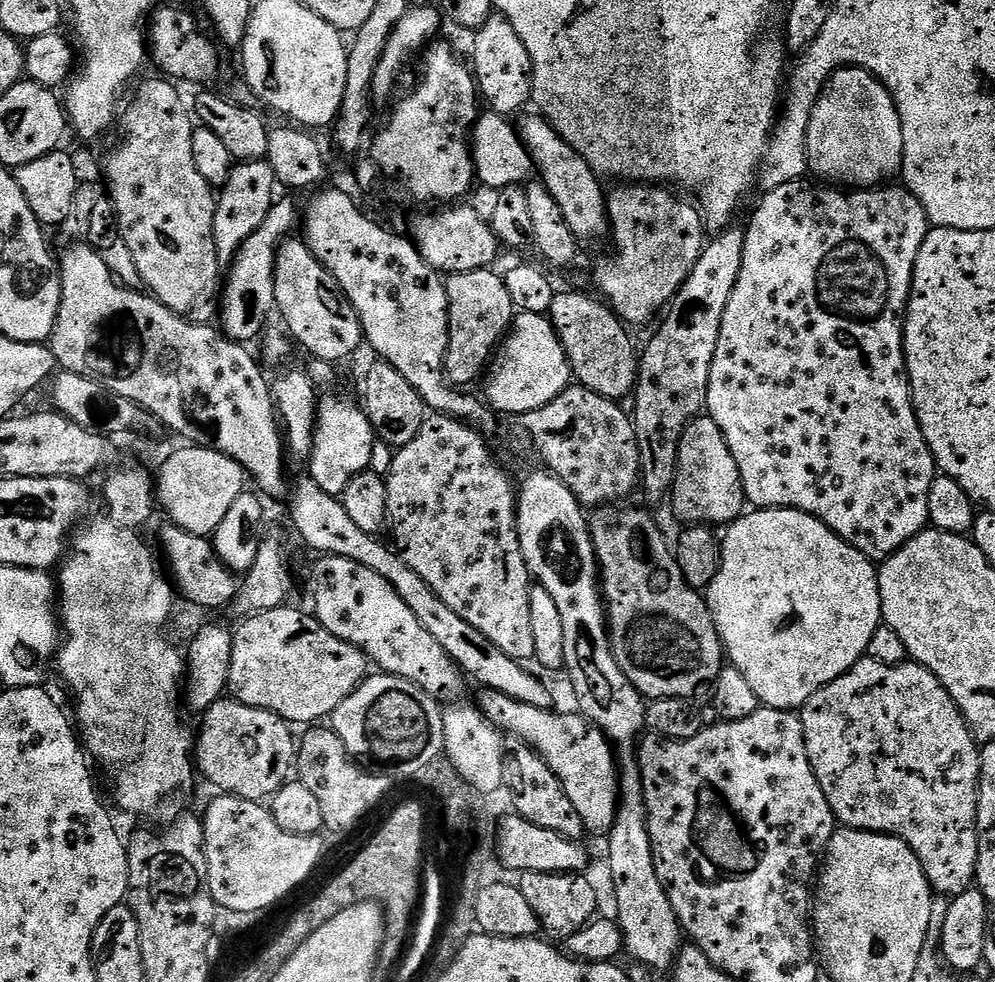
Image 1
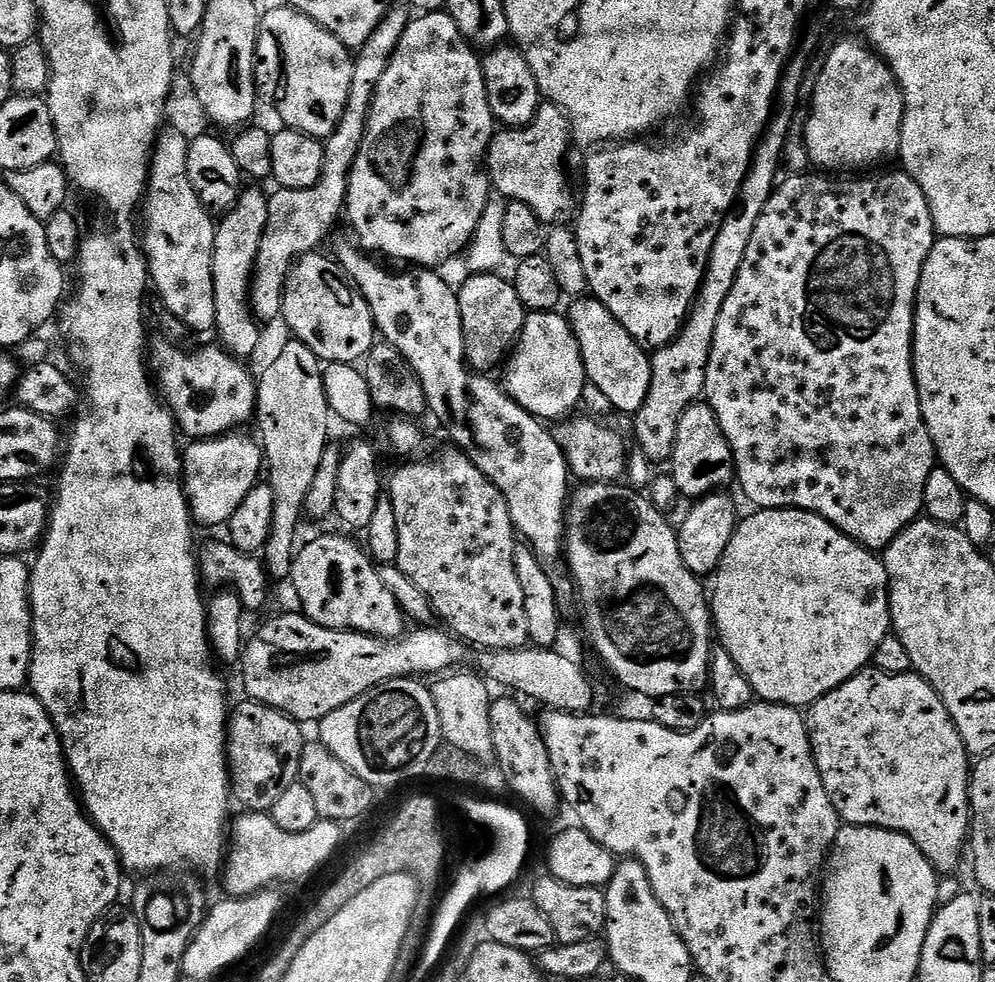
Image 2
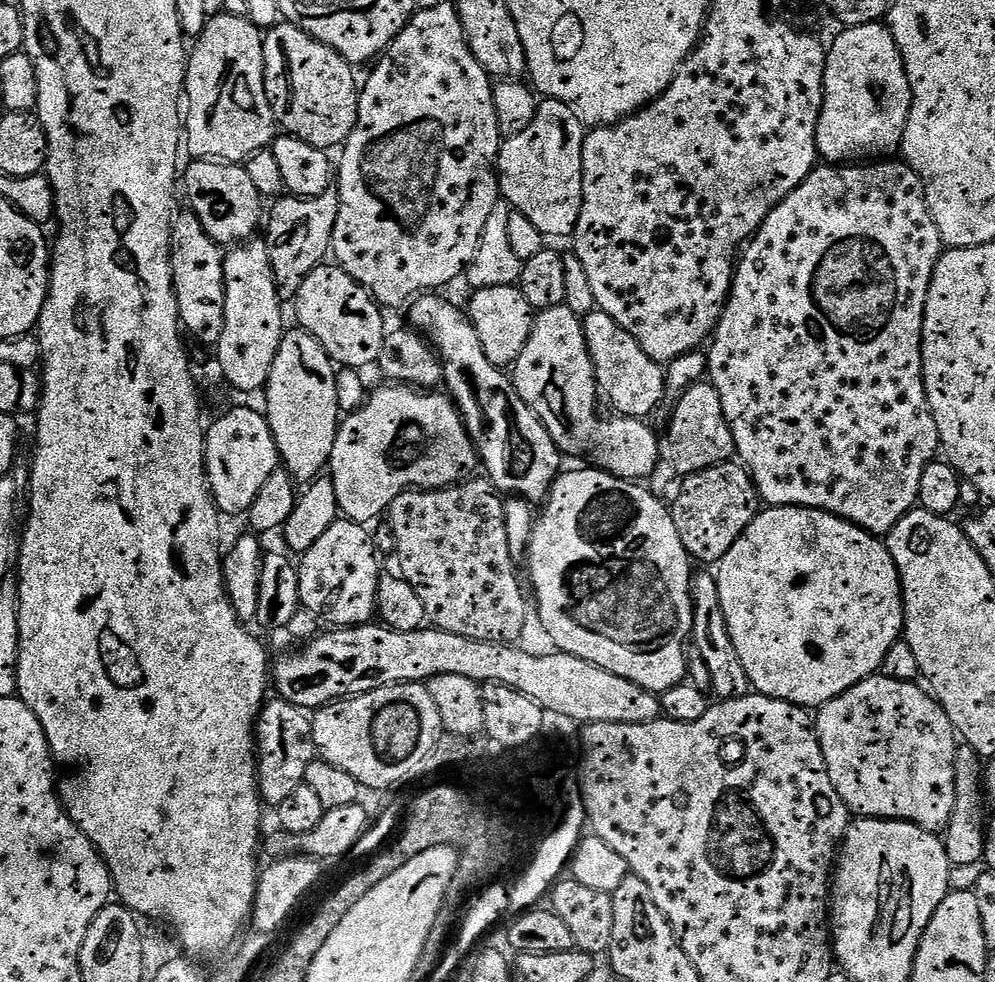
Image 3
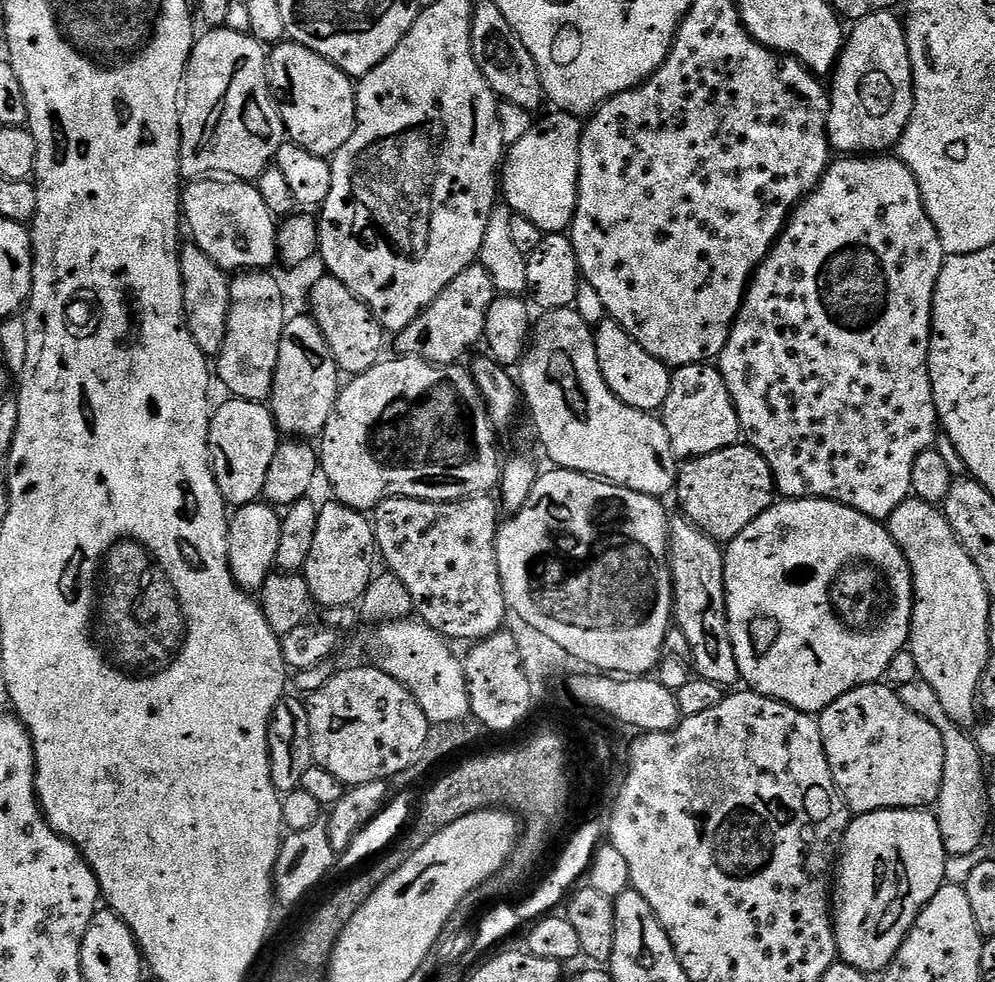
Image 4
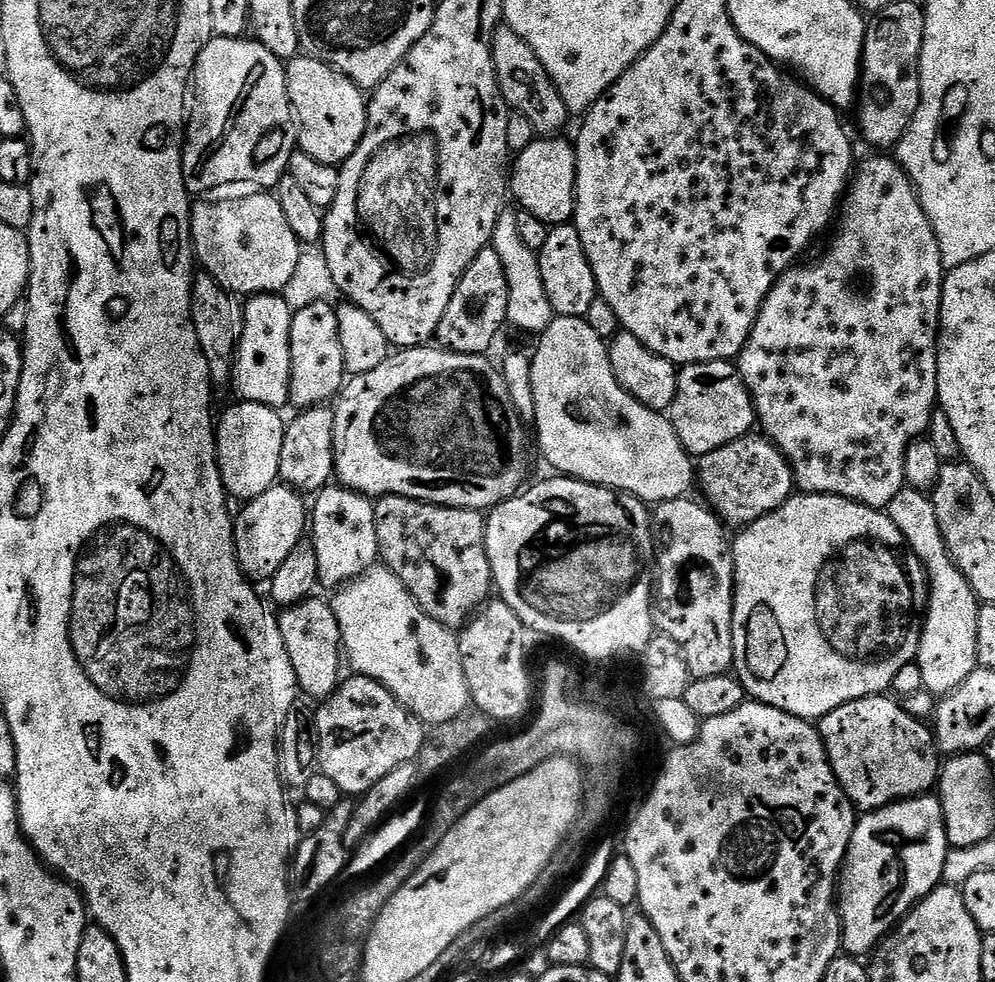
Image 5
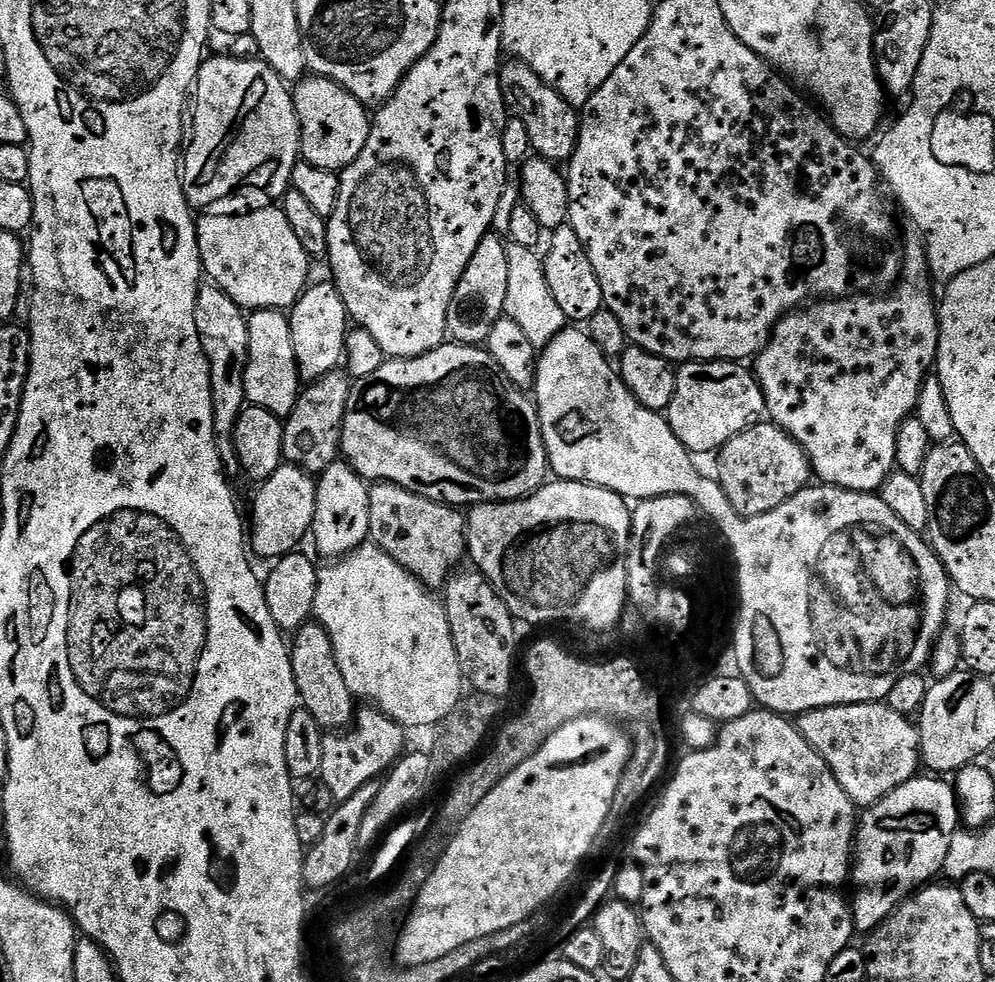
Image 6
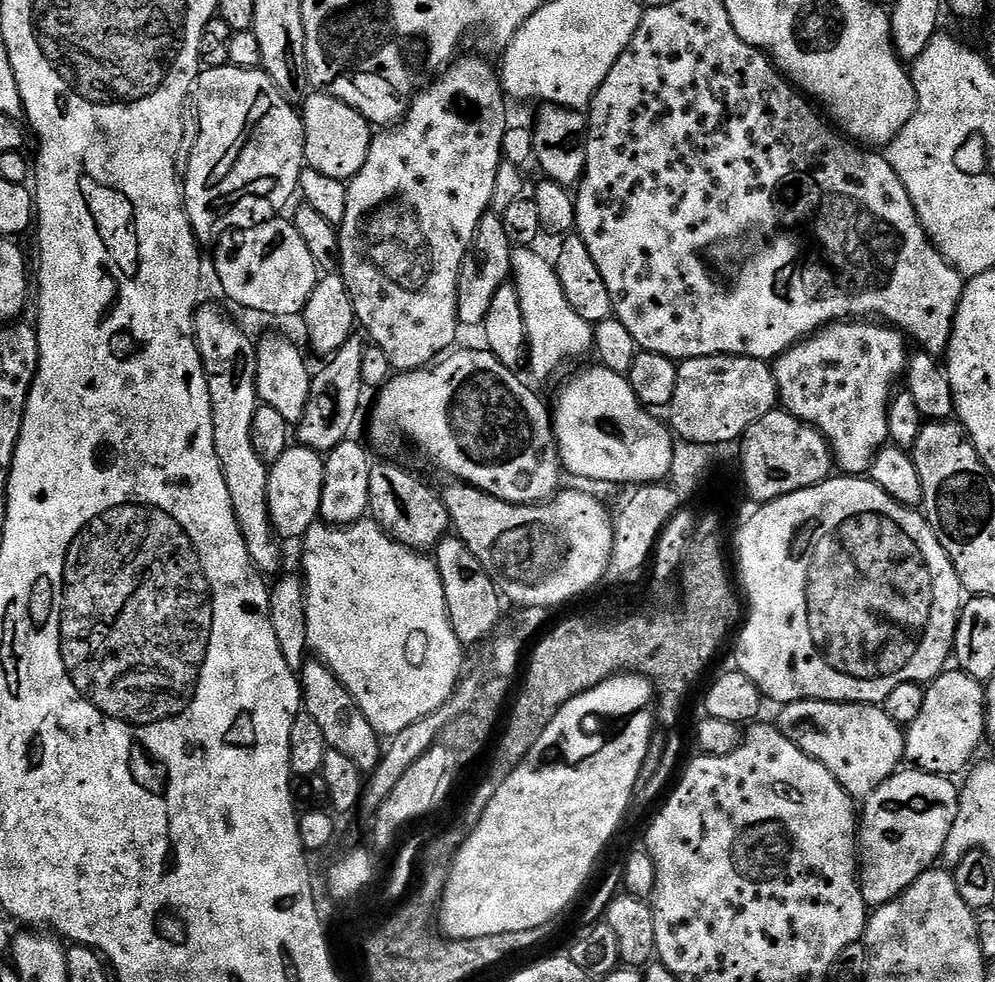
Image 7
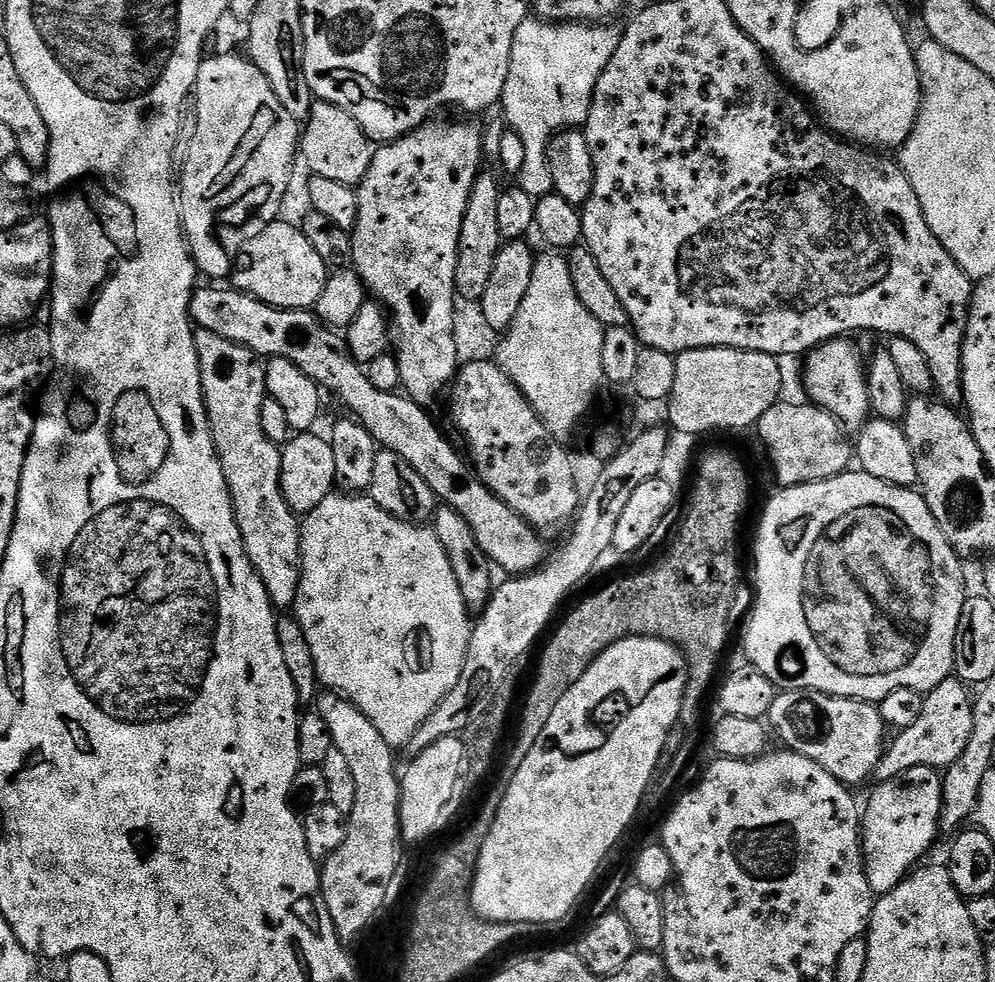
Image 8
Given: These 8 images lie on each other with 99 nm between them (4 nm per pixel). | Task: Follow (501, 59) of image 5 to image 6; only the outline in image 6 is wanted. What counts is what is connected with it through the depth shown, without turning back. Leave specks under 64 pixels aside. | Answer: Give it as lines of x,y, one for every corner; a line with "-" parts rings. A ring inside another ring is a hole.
515,58
509,59
501,67
500,89
505,108
526,126
526,134
530,134
532,152
539,159
553,162
567,162
572,159
580,137
577,109
564,101
546,82
542,82
542,78
538,78
531,66

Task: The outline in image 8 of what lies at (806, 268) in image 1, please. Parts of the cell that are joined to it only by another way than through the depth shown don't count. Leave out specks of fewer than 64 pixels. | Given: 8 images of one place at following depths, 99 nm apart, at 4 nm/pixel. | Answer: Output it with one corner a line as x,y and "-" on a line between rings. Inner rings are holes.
848,338
827,340
825,344
820,344
807,353
806,359
803,361
804,384
811,403
817,404
822,410
826,410
830,414
834,414
834,418
838,418
838,422
843,424
849,433
856,434
872,416
872,407
870,406
866,360
865,357
860,357
859,350
850,341
851,339

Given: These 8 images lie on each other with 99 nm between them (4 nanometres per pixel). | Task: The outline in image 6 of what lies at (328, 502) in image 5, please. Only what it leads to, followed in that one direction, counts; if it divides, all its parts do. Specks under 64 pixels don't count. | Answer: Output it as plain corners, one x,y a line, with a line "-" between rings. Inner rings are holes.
337,458
326,470
319,473
316,480
316,509
312,519
310,540
316,543
316,548
324,558
339,558
348,555
354,549
369,539
370,530
370,494
369,485
342,458

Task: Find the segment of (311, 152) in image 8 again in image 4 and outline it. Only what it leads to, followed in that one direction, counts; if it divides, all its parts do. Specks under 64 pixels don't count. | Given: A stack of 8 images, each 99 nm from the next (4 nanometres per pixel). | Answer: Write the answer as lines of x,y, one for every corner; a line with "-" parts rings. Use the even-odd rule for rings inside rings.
280,42
268,52
268,78
278,101
280,117
284,119
287,139
291,143
310,150
310,154
331,158
338,150
342,150
342,146
346,146
346,142
350,142
350,134
354,134
356,129
356,90
353,77
347,76
338,66
314,54
314,50
306,46

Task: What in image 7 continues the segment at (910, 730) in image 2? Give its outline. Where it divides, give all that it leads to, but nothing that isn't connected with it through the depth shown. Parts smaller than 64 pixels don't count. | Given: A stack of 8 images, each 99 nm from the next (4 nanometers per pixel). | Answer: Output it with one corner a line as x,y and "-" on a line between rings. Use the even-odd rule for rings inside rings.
799,700
783,705
779,709
780,717
774,720
777,728
798,750
810,754
848,791
853,798
867,798
882,782
886,782
905,763
904,734
905,729
896,724
884,713
883,707
874,704
837,704
830,700

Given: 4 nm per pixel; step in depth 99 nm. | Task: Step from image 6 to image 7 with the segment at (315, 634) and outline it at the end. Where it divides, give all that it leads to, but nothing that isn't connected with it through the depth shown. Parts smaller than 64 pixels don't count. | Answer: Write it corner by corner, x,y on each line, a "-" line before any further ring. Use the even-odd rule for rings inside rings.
318,658
309,659
304,667
299,669
298,679
303,711
308,712
314,722
318,722
329,749
350,758
350,762
354,762
354,766
359,768
361,773
373,772
382,755
381,737
374,730
374,726
370,726
366,714
362,714
358,702
354,702
342,682
338,682
336,675

